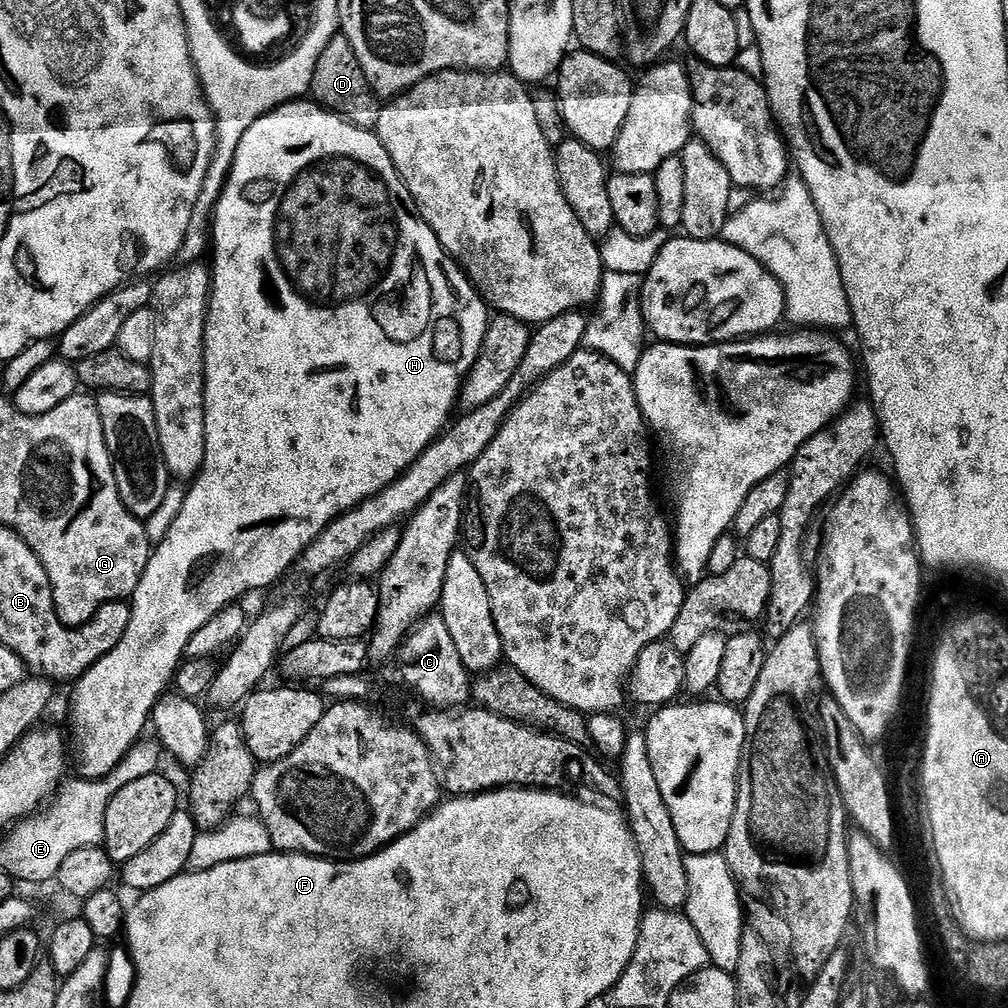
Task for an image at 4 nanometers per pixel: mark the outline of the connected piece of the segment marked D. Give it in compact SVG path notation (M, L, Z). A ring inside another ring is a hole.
M343 34L334 37L322 52L318 66L314 70L310 96L320 107L338 113L359 128L369 130L375 129L376 117L380 115L382 109L381 97L366 78L366 70L362 70L362 62L358 60L354 46L350 44L350 38L346 38Z

